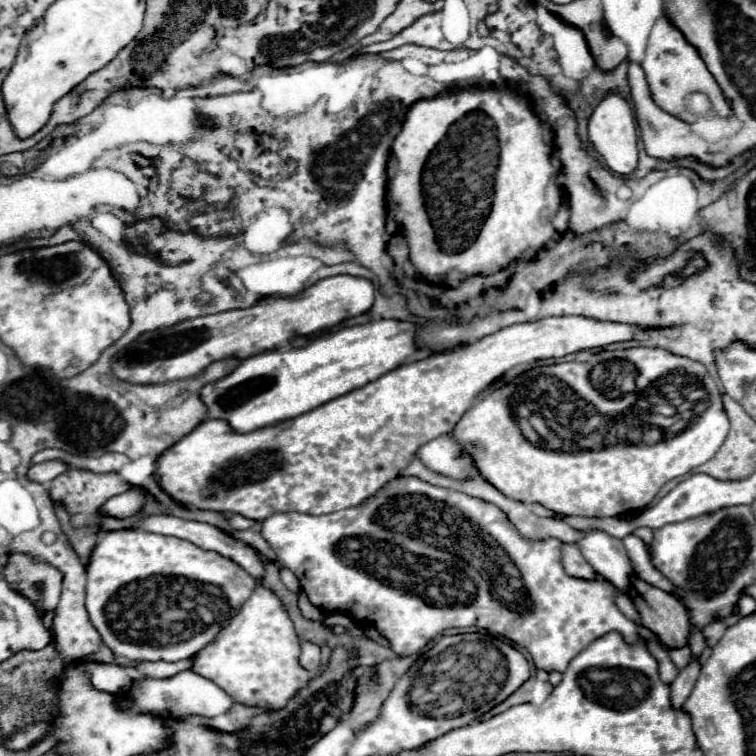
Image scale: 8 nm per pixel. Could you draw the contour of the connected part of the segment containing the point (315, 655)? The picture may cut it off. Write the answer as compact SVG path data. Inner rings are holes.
M304 641L302 643L302 655L300 655L300 665L306 671L318 671L322 663L322 655L320 655L320 647L314 643Z

